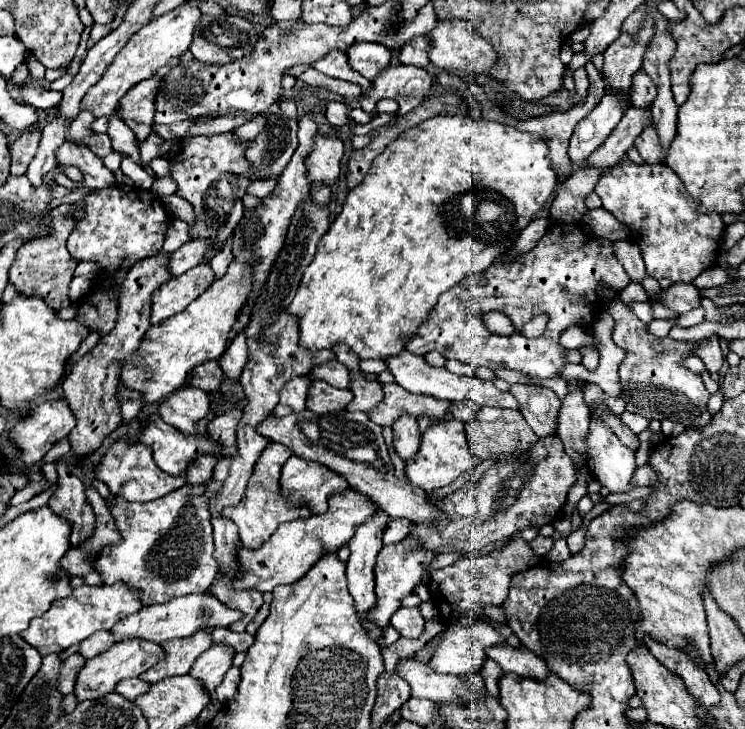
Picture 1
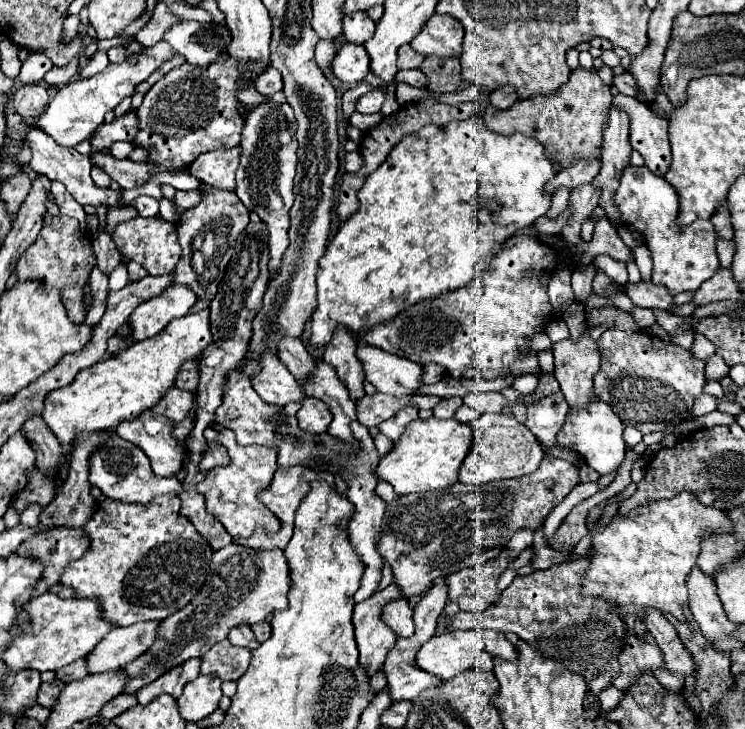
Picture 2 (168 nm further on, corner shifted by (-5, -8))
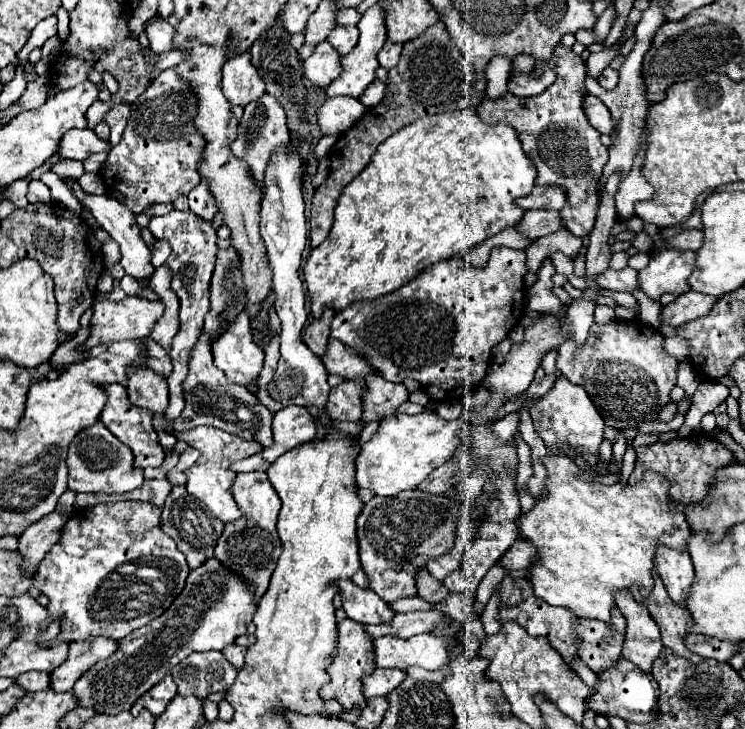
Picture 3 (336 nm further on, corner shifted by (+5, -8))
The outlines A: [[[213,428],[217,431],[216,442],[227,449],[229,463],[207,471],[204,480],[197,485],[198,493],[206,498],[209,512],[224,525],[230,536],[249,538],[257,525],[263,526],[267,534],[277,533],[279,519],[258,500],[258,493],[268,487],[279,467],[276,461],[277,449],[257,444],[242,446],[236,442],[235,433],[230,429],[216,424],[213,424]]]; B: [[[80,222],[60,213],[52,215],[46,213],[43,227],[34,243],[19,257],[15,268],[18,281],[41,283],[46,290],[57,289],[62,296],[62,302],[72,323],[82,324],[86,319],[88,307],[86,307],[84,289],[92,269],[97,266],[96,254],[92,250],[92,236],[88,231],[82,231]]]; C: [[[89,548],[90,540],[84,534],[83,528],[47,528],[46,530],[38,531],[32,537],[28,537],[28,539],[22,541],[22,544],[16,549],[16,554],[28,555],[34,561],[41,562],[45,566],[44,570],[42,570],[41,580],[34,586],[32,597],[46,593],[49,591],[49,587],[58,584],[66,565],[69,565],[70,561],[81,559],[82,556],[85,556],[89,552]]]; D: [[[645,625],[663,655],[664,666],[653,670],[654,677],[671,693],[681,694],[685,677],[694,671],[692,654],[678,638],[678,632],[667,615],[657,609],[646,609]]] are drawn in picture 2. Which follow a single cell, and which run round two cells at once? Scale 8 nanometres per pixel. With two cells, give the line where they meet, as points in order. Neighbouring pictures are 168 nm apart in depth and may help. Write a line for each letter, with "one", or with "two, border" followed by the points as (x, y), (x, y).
A: one
B: one
C: one
D: one

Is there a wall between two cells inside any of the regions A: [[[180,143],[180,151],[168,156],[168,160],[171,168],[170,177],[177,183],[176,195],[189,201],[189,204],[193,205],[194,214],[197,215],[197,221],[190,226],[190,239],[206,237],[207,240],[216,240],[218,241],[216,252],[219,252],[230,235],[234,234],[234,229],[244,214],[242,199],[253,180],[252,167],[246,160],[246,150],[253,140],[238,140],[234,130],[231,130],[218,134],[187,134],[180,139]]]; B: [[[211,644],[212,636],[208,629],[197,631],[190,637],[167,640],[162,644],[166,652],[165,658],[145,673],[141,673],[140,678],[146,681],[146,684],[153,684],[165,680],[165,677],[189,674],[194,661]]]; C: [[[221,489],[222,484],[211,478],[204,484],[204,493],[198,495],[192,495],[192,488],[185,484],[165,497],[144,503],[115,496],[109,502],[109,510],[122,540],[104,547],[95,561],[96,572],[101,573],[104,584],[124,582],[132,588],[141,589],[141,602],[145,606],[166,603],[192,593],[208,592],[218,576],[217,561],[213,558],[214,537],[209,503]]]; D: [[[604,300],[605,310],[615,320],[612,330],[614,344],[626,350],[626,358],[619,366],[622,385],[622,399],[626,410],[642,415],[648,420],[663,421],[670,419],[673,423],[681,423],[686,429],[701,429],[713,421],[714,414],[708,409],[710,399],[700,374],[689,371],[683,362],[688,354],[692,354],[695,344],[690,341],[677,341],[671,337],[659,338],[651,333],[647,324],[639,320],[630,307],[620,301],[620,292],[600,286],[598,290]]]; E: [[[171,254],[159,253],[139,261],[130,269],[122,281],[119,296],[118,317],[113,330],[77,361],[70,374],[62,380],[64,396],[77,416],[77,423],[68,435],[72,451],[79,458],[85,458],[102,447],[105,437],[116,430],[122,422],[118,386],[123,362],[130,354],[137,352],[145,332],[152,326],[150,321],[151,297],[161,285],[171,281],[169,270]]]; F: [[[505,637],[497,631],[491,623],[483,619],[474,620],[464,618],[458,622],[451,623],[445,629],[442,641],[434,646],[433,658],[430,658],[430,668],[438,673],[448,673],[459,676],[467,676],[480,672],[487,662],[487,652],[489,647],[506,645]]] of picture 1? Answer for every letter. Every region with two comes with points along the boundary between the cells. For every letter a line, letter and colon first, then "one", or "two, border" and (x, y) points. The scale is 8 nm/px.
A: one
B: one
C: one
D: one
E: one
F: one

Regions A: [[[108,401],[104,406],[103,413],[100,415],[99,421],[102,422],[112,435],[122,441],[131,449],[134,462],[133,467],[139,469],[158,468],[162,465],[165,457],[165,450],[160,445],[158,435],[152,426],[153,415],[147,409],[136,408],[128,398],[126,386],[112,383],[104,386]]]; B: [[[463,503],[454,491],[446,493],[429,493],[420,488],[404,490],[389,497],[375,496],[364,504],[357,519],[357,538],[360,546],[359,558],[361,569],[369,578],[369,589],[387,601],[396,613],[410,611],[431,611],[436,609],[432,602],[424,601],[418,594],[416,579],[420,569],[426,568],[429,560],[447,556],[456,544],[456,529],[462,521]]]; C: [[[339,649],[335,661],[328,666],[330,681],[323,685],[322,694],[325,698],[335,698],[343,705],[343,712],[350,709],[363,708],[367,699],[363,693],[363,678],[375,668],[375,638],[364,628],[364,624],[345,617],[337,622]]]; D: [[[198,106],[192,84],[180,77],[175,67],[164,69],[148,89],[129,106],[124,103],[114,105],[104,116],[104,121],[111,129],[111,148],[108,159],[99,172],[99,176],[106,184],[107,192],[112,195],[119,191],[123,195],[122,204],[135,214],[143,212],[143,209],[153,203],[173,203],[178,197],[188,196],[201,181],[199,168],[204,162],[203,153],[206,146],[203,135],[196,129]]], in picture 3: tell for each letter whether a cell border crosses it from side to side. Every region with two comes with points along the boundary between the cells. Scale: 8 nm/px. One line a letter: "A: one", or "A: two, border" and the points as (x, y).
A: one
B: two, border (416, 594), (398, 598), (389, 603)
C: one
D: two, border (129, 106), (129, 114), (121, 137), (118, 142), (111, 146)

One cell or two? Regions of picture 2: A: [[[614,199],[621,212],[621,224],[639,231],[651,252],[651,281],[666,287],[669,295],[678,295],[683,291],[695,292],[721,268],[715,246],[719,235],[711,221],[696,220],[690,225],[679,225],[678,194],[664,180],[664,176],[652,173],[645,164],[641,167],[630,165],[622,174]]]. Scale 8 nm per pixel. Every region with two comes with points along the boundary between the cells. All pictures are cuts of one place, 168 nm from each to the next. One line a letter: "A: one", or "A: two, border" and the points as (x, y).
A: one

